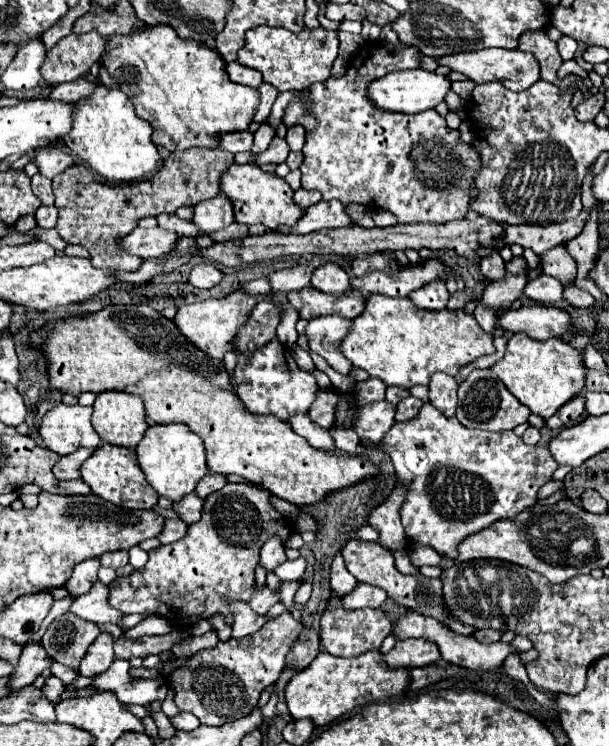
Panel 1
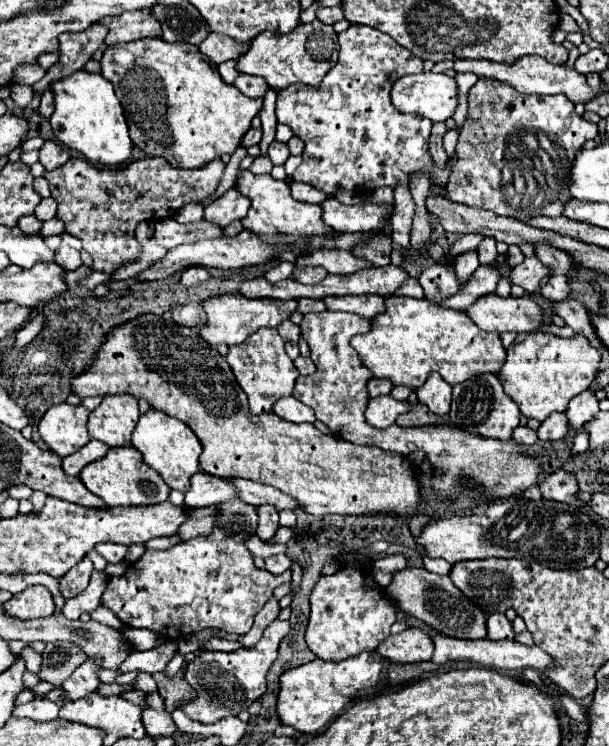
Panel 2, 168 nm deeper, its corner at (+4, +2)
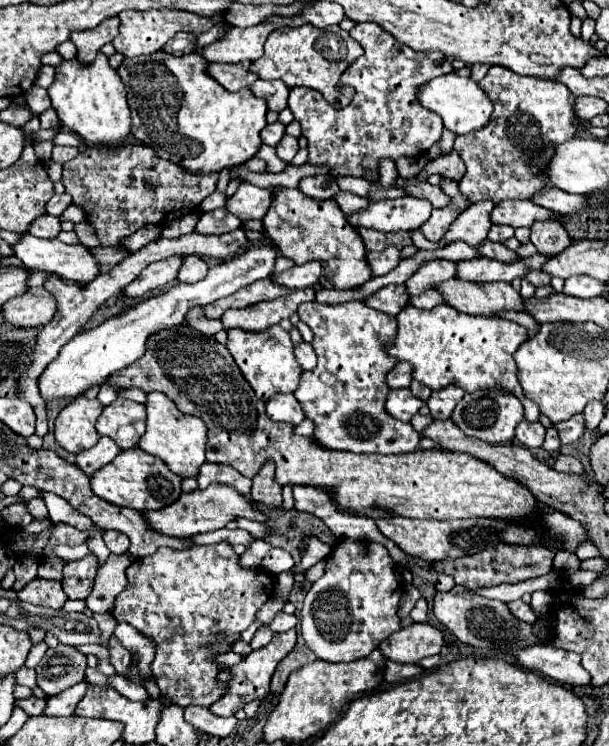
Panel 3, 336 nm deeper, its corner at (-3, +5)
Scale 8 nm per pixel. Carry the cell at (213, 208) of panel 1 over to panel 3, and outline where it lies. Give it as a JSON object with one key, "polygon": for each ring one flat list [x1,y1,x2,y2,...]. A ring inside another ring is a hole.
{"polygon":[[241,183,235,195,227,199,227,209,241,221,263,219,269,205,271,205,271,191,259,189,251,183]]}

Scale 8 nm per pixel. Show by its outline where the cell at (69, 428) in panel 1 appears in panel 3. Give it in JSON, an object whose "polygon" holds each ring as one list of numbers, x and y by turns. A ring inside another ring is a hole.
{"polygon":[[83,395,81,399,65,405,55,419,53,435,57,443,69,453,93,447,99,441,95,421,99,419,101,411,103,405,97,399,87,399]]}

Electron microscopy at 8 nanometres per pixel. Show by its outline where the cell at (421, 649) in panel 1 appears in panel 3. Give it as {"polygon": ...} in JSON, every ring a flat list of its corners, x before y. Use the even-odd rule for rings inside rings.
{"polygon":[[413,623,387,637,379,649,397,663,419,663,429,655,437,655,443,645,443,635,429,623]]}

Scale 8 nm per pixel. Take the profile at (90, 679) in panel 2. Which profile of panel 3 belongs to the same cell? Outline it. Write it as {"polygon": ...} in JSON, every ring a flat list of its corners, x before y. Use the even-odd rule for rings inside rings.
{"polygon":[[83,679,81,683,73,685,71,689,65,689,61,695,53,695,53,699,47,699,45,715,51,715,51,717,69,717,69,715,73,715,73,709,81,701,81,697,85,695,87,687,89,687,89,681]]}

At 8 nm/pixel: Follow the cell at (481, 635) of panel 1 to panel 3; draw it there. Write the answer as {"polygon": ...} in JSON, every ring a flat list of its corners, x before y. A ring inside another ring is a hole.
{"polygon":[[521,599,507,603,507,607,509,607,509,611,511,611,517,619,521,619,521,621,525,621,525,623,535,623,535,621,537,621,537,615,535,615,535,613,531,611,531,607,529,607,527,603,523,603]]}

